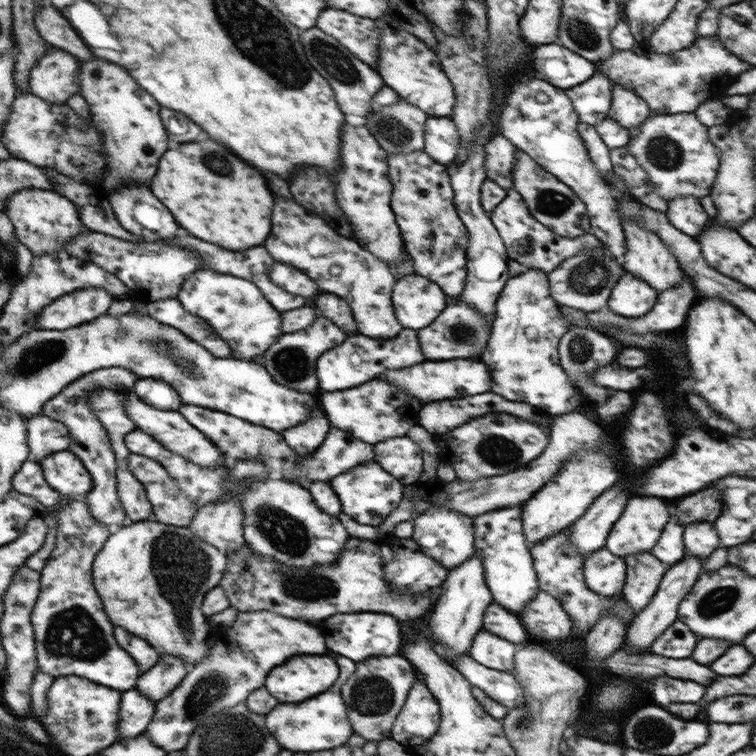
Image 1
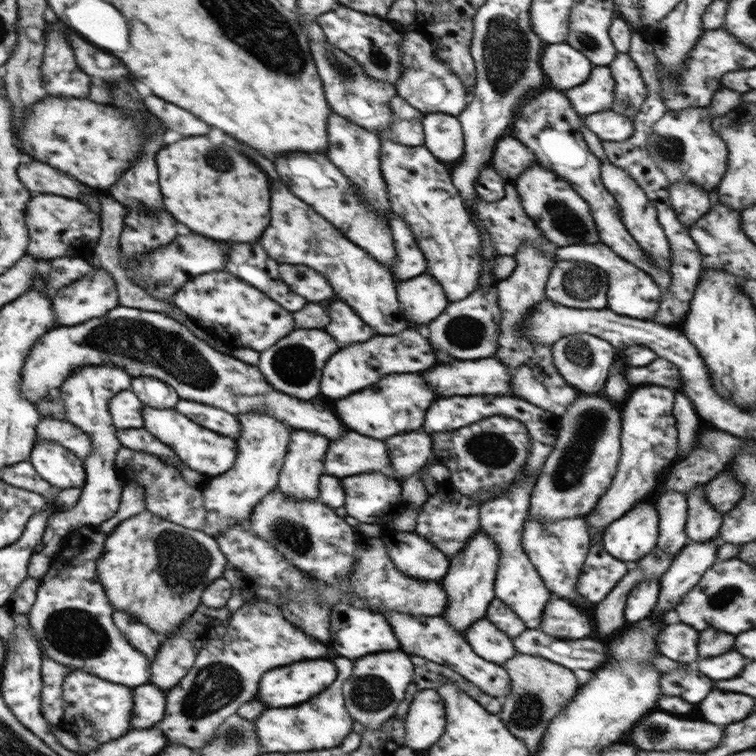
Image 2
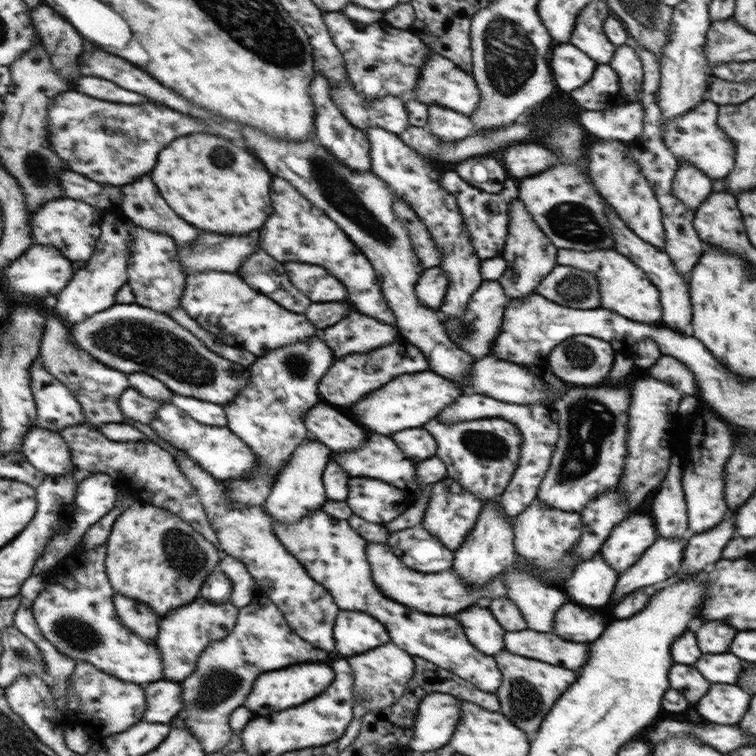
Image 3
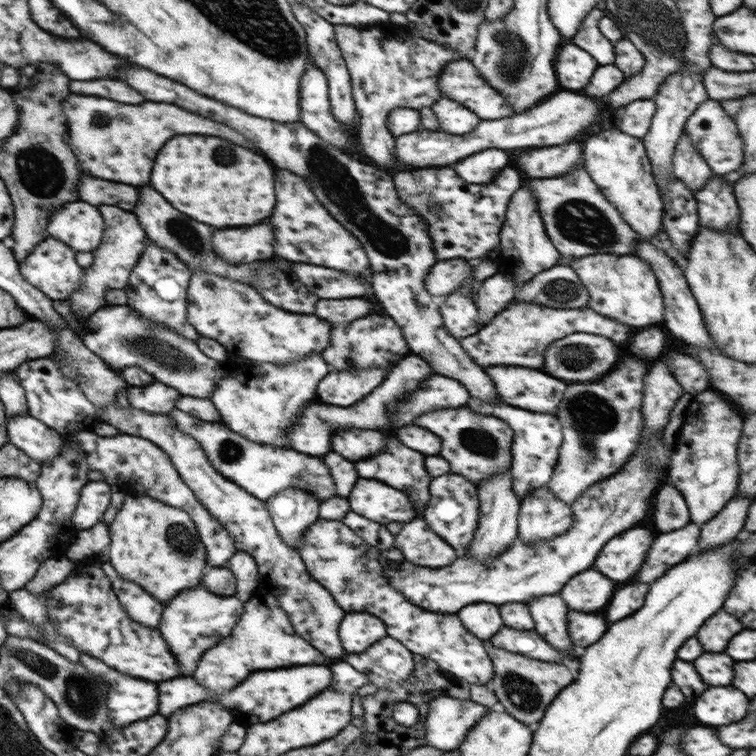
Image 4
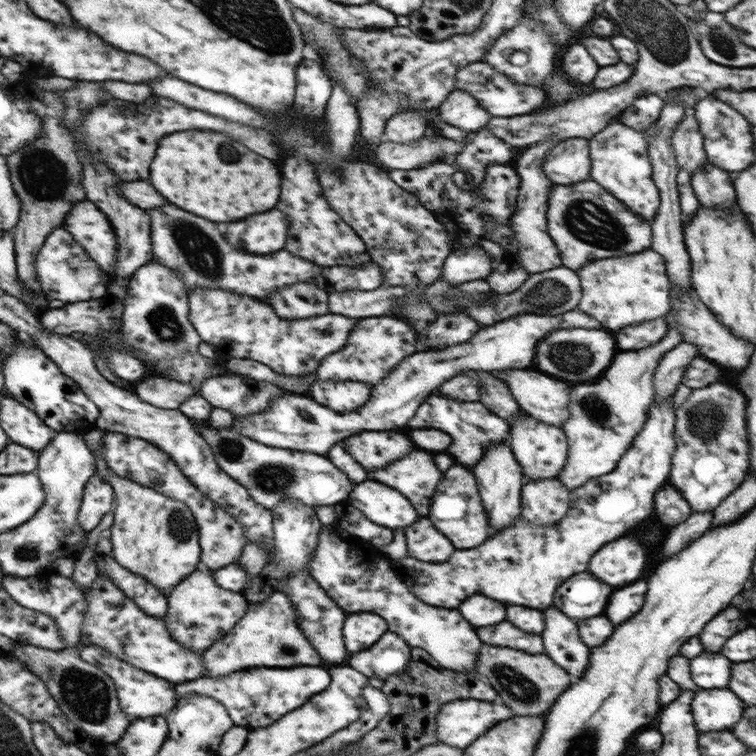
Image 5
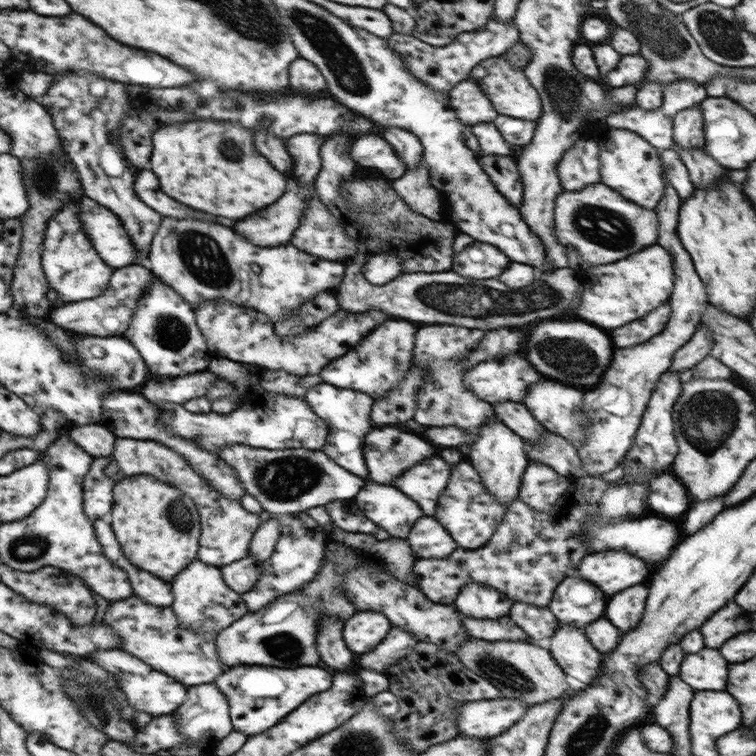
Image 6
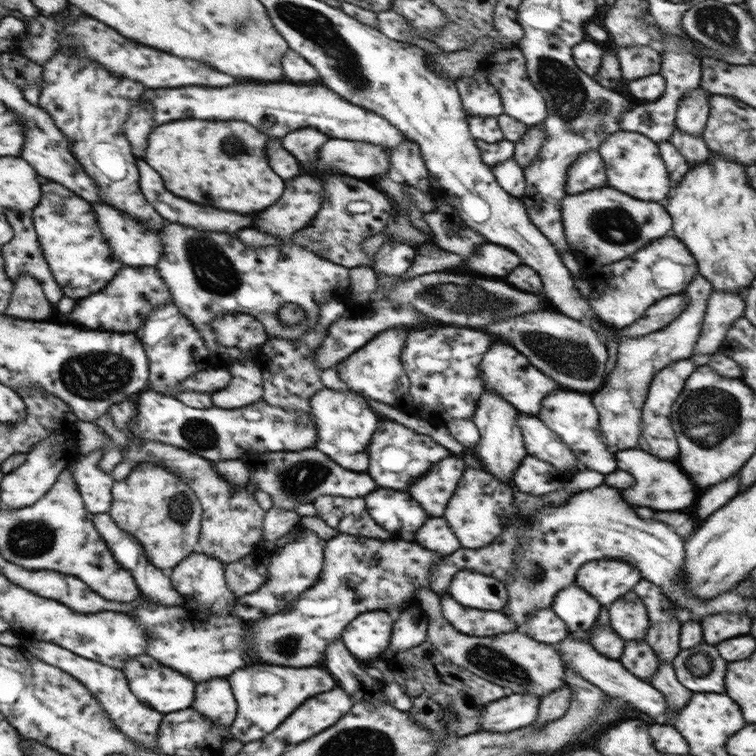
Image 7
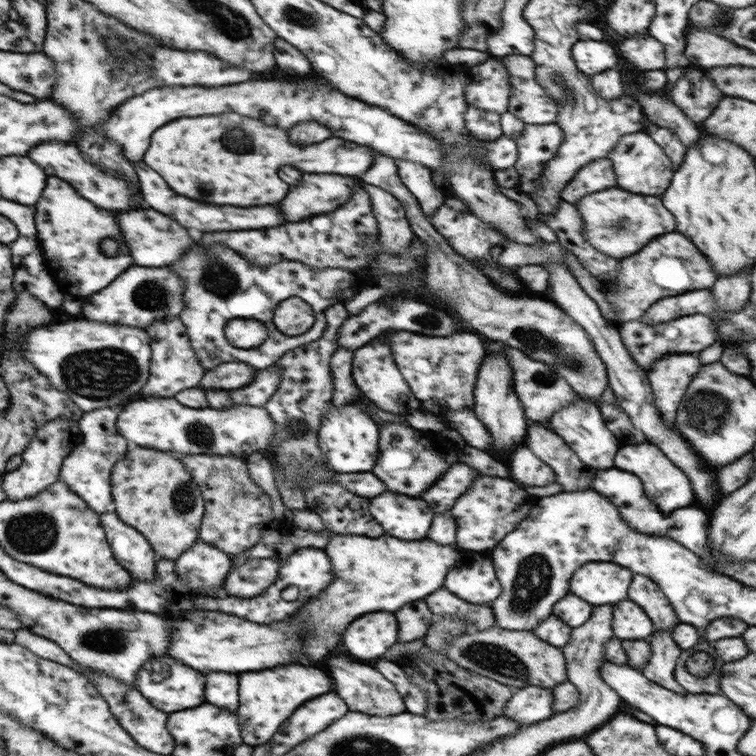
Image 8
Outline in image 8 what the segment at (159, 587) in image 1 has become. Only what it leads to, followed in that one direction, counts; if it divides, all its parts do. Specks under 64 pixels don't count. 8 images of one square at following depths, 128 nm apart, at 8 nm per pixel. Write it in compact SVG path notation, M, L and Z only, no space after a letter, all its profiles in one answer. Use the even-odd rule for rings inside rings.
M134 448L114 464L111 474L114 510L124 523L146 537L157 558L176 560L199 539L205 501L200 486L178 456L152 448Z

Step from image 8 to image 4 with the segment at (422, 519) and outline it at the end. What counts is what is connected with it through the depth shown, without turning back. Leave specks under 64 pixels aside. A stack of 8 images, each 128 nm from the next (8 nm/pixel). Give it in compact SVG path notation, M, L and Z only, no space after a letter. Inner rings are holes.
M360 478L346 500L354 512L380 524L410 522L416 516L412 502L404 492L398 492L378 480Z

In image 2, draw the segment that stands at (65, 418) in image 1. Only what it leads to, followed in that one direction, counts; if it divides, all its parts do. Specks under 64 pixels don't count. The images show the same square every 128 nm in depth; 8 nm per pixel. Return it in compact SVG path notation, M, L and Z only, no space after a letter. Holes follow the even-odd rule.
M80 366L72 370L72 373L66 377L66 382L58 388L58 395L60 395L60 399L64 401L64 407L66 407L66 421L82 428L82 431L90 435L92 452L90 452L86 461L83 461L87 477L81 488L80 499L72 509L68 511L60 510L50 518L48 530L45 531L36 554L30 560L28 570L30 577L38 580L43 578L59 552L62 551L70 532L74 532L80 526L90 525L98 528L118 511L123 485L117 477L114 457L118 454L121 444L116 438L117 430L114 427L114 421L112 421L110 409L108 409L108 406L110 406L108 402L119 392L130 389L132 379L133 377L128 372L115 367Z

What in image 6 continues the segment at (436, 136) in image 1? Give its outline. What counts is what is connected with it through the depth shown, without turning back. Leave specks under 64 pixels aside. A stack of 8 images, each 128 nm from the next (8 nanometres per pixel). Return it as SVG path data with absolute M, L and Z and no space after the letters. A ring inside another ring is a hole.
M474 80L459 82L449 90L448 95L452 99L452 108L456 111L458 119L468 127L493 122L499 115L492 101Z

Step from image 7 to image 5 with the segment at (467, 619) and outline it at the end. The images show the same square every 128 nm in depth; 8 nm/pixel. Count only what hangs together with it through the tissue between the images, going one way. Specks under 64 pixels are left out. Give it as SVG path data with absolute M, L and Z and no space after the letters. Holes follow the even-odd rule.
M502 621L496 625L476 628L480 640L499 647L512 647L527 653L544 653L541 634L532 634L520 630L510 621Z

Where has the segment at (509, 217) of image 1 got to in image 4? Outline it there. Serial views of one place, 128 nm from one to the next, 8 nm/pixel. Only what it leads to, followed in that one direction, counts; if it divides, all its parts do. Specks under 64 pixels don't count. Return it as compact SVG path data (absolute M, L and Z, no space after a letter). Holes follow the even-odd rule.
M511 166L498 171L495 180L486 184L470 184L462 180L455 170L448 167L428 167L421 169L405 169L394 172L393 181L400 195L400 199L410 205L420 217L424 217L427 226L429 226L429 235L435 245L436 261L452 260L464 258L486 259L490 251L499 248L501 227L505 222L505 214L508 208L508 202L512 195L519 193L519 188L524 184L524 175Z

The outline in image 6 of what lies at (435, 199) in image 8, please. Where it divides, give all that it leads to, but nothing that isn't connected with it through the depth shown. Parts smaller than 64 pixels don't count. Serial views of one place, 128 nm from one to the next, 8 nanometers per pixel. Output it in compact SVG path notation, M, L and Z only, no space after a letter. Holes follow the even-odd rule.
M384 127L381 130L381 136L400 156L400 160L406 164L407 169L414 169L420 166L420 160L423 160L423 146L418 136L404 128Z

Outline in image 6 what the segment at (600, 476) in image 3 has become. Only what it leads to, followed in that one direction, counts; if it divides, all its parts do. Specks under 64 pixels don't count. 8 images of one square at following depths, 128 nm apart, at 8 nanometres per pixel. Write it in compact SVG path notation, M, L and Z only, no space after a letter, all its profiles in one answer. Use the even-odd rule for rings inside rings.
M662 164L662 177L664 177L664 196L653 209L658 215L659 230L657 244L666 248L673 256L675 284L669 296L672 314L664 330L650 340L636 346L615 348L613 360L604 372L601 382L592 388L584 389L584 411L586 411L586 442L578 448L578 455L582 459L584 476L600 477L606 472L614 470L632 448L634 438L637 436L640 423L652 391L658 384L660 375L668 371L671 360L676 351L688 343L694 336L702 320L702 314L709 306L708 294L695 266L678 239L676 228L678 225L678 211L682 205L677 190L666 178L666 166Z

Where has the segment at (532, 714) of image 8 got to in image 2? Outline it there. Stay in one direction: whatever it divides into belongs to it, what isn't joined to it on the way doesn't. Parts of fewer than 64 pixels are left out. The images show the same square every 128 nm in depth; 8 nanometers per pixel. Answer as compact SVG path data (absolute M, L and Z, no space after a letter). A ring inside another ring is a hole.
M436 689L420 690L413 698L406 716L404 746L426 750L434 746L445 732L445 702Z

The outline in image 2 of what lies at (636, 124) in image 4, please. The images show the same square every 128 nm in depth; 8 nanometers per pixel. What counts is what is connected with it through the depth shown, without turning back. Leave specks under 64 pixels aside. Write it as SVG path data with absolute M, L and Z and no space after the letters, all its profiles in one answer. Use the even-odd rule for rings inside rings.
M611 109L582 117L602 141L622 142L634 134L633 117L618 114Z

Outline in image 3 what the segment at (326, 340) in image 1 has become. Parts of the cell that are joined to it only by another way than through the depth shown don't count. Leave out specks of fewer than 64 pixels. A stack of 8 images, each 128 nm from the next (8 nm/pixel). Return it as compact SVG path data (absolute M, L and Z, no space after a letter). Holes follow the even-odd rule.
M310 336L272 350L258 357L251 365L252 376L246 388L240 389L236 399L223 404L228 428L239 436L258 457L258 468L248 478L226 480L226 495L237 504L262 506L268 499L275 478L274 473L287 463L292 452L309 436L304 416L310 408L322 402L318 383L335 362L332 350L321 336Z

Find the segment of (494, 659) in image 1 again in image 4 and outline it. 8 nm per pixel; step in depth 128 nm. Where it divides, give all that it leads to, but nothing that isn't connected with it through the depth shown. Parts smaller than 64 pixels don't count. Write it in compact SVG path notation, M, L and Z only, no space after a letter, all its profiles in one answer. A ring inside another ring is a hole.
M468 604L462 612L458 612L458 616L468 631L487 645L490 638L504 626L498 606L494 604Z

